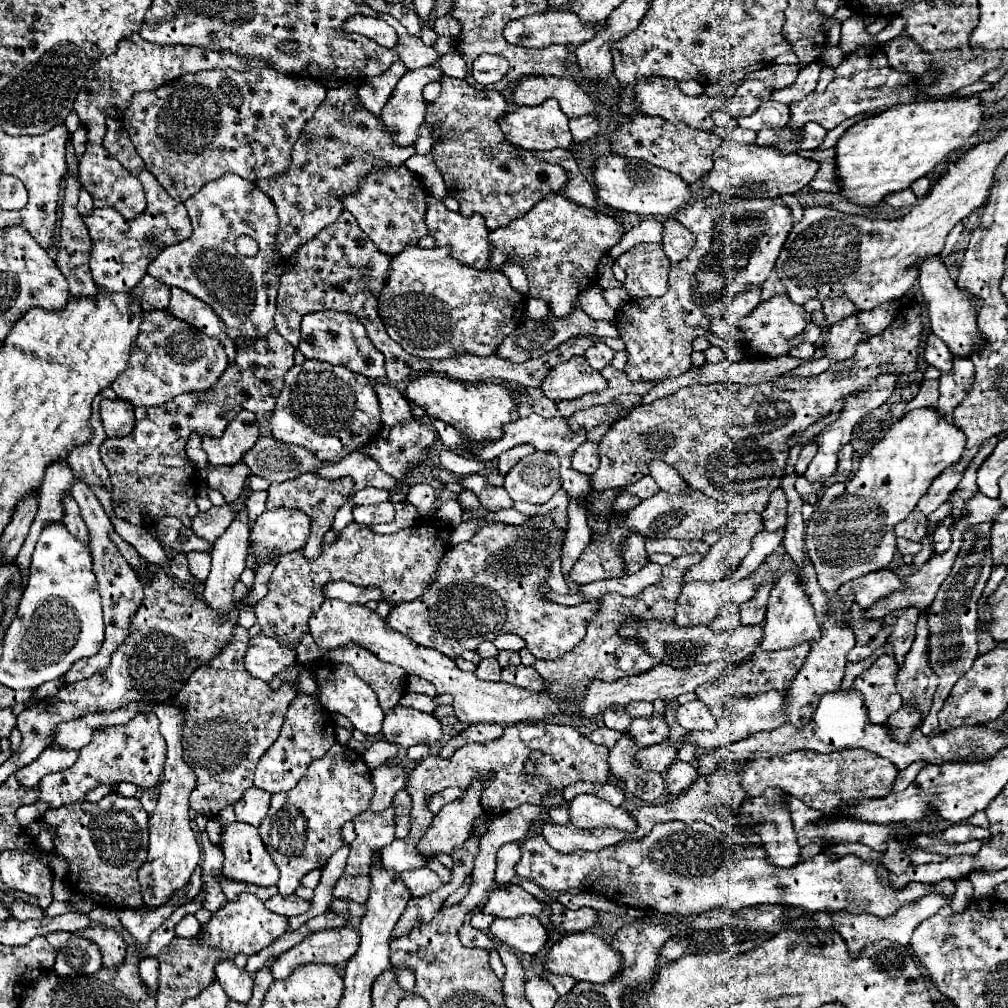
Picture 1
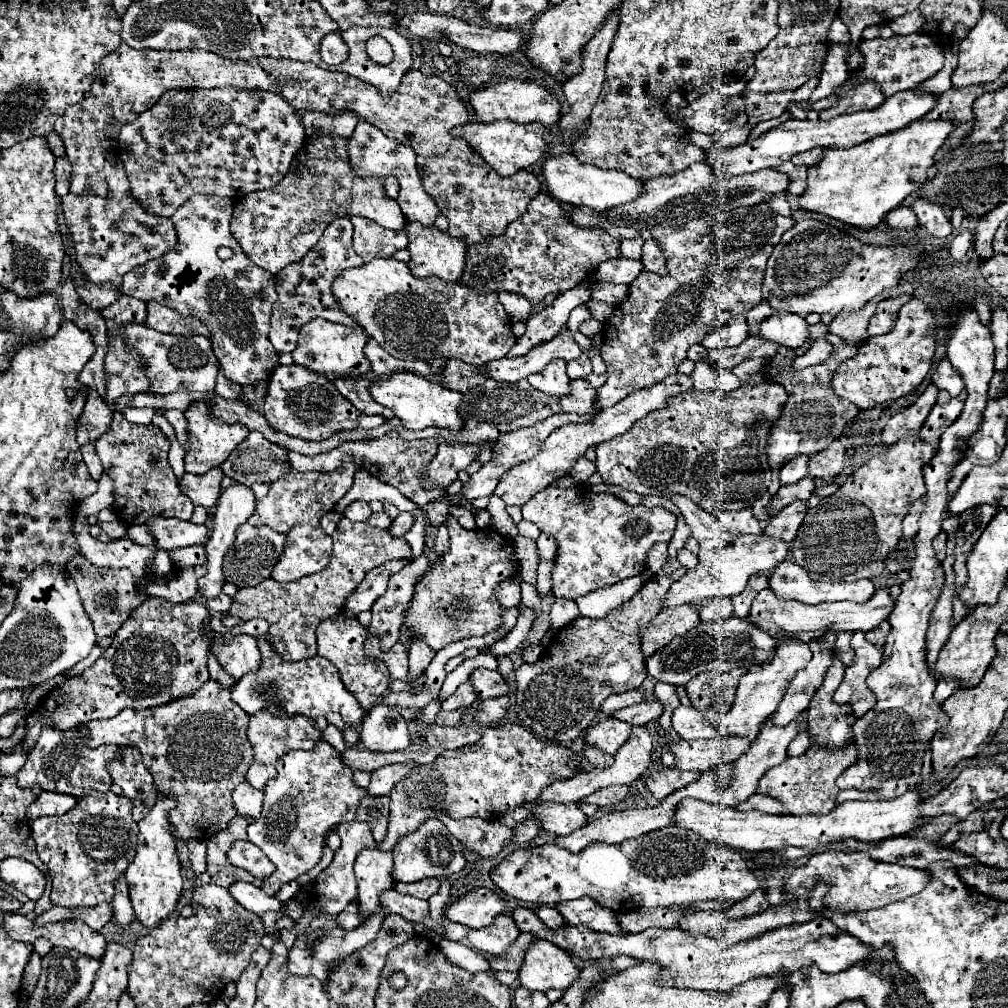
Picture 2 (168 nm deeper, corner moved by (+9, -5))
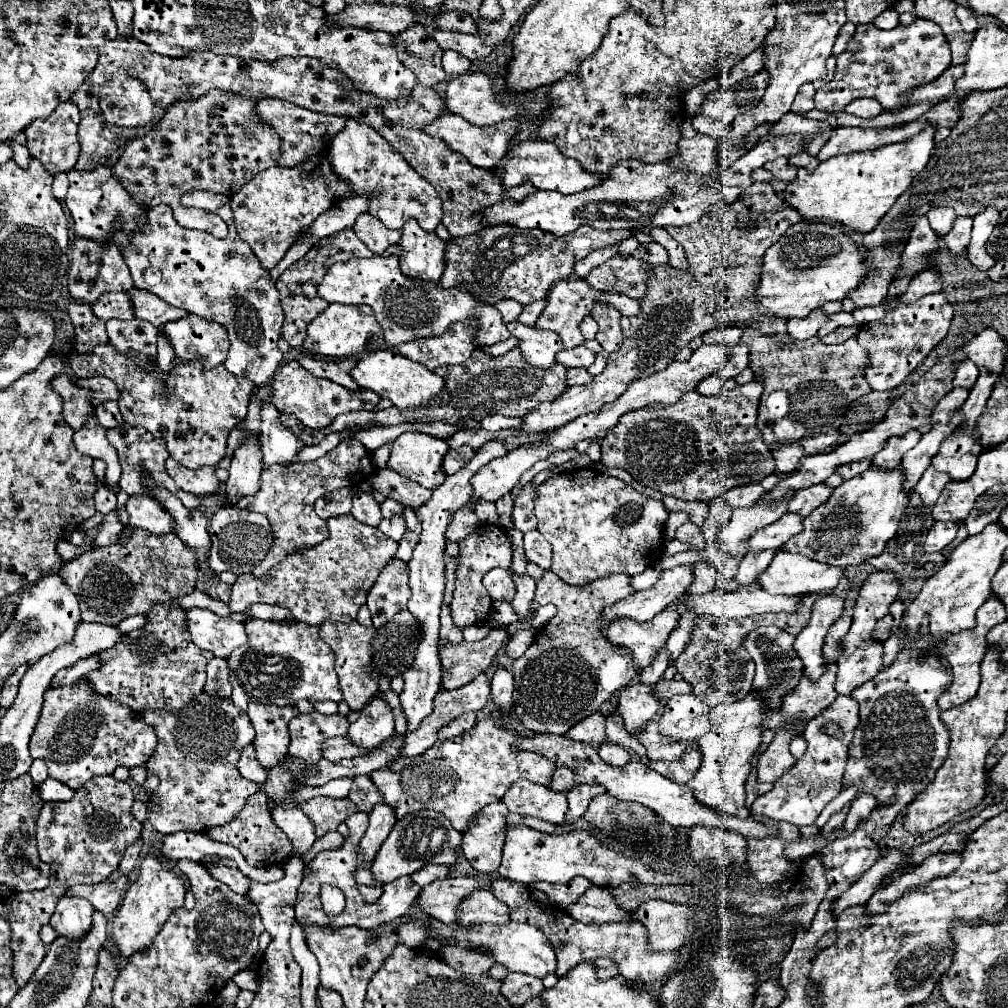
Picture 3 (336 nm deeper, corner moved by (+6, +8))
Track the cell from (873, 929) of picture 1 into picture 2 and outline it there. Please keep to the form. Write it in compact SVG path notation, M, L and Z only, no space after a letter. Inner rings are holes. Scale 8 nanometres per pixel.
M517 908L513 912L513 918L521 932L533 932L537 938L549 940L573 956L593 960L593 958L605 958L611 960L615 956L627 954L633 958L659 962L665 966L663 982L673 986L685 986L685 988L697 988L697 990L717 990L717 992L729 992L731 988L757 978L757 976L775 976L775 974L789 974L803 966L817 964L823 972L843 972L849 966L863 962L867 958L881 958L881 960L895 960L895 950L891 944L883 944L881 948L873 948L859 938L829 926L827 920L811 920L803 922L797 928L775 928L767 930L765 934L759 934L755 938L747 938L745 942L737 942L729 948L717 948L717 942L711 940L707 934L689 934L679 928L651 928L643 930L639 934L603 934L589 930L587 926L561 926L557 930L547 928L533 910L529 908Z

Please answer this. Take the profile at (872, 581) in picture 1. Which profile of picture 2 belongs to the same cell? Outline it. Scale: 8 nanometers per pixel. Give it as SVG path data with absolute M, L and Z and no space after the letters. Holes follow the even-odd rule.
M781 562L769 578L771 590L781 594L781 598L797 598L803 604L821 604L821 602L837 602L837 600L853 600L867 602L875 586L871 580L857 582L815 582L807 576L807 572L795 562Z

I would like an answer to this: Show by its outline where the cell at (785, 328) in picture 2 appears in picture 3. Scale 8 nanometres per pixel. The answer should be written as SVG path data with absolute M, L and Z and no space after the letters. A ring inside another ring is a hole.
M816 309L814 313L810 313L804 319L788 321L788 333L794 339L810 339L810 337L816 337L816 333L820 331L820 327L826 321L828 321L828 315L822 309Z

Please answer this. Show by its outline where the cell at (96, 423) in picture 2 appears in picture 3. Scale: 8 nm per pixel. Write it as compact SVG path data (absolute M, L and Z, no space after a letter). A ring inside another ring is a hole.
M58 375L52 379L54 391L62 397L62 417L64 421L74 429L82 429L82 421L86 415L94 413L94 407L90 403L90 393L88 389L78 389L68 375Z

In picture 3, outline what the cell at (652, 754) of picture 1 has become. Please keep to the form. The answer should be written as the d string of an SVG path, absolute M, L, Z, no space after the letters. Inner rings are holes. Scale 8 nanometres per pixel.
M634 681L626 685L618 697L618 713L624 719L626 731L636 733L652 721L658 713L658 699L652 695L652 685L644 685L640 681Z

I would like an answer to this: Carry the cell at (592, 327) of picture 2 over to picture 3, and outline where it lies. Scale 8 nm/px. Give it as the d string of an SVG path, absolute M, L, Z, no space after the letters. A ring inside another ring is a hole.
M588 315L588 317L584 317L584 321L580 323L580 333L584 335L584 339L594 339L596 331L598 331L596 321L594 321L590 315Z

